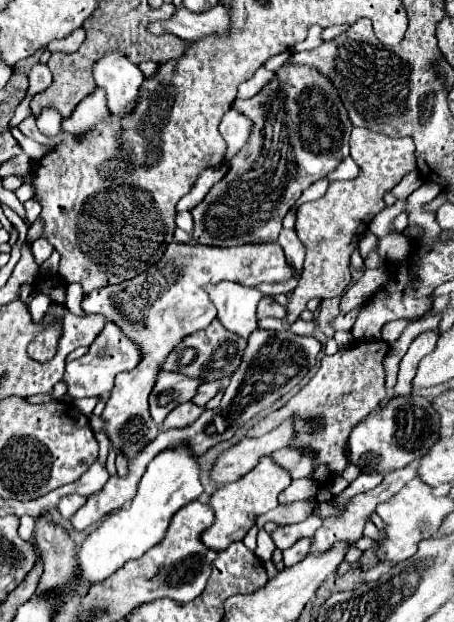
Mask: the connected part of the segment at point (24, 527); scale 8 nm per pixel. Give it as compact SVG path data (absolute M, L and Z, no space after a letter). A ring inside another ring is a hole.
M23 515L21 517L21 525L19 525L19 537L23 541L29 541L31 535L33 535L33 527L35 527L35 519L29 517L29 515Z

